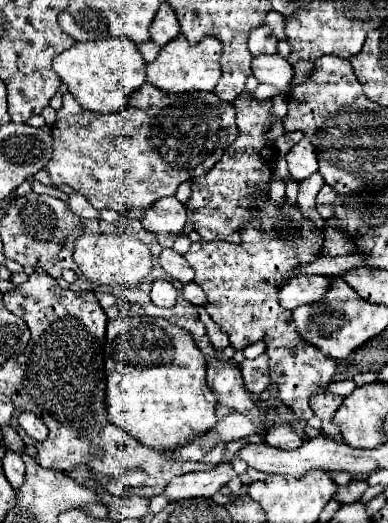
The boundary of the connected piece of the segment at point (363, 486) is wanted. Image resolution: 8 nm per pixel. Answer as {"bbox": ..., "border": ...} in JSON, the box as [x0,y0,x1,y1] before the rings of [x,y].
{"bbox":[335,478,367,504],"border":[[[353,478],[347,486],[341,486],[339,492],[335,494],[335,500],[339,504],[353,504],[353,502],[359,502],[363,498],[363,492],[367,490],[367,480],[363,478]]]}

